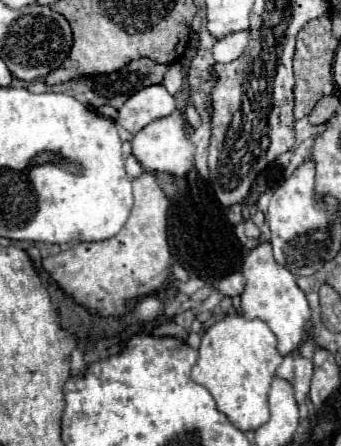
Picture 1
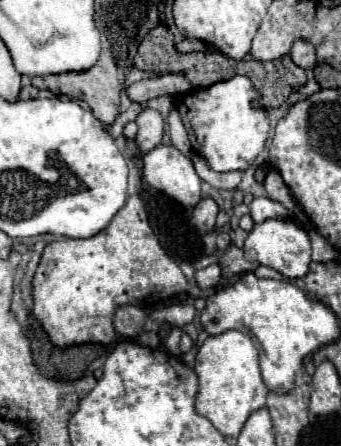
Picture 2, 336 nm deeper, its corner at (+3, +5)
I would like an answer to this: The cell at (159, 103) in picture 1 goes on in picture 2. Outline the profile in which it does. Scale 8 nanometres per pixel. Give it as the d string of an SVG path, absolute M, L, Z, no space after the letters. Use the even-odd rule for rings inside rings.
M144 108L138 116L136 116L136 124L138 124L138 136L136 136L136 144L142 152L148 152L152 148L156 148L156 144L162 142L162 134L164 134L164 120L160 116L158 110L152 108Z

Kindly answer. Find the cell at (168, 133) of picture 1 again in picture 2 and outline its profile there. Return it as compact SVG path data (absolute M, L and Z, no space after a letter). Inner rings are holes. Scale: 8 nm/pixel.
M160 144L144 154L144 180L186 208L200 202L202 180L192 160L170 144Z

